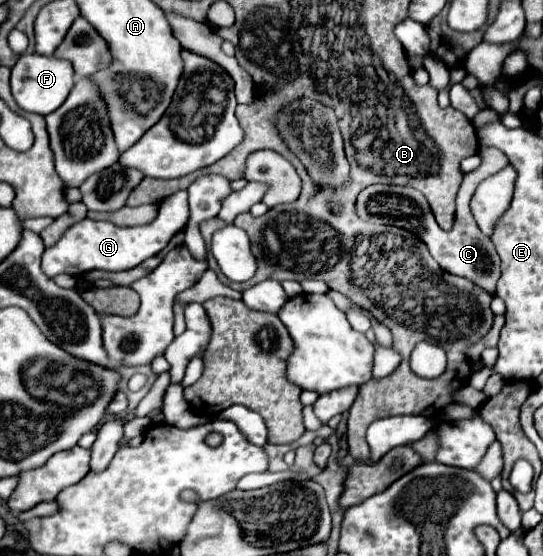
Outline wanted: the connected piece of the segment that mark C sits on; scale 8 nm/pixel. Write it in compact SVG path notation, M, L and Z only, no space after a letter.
M481 147L479 149L479 155L483 157L483 163L481 167L477 167L475 171L467 173L463 177L463 185L459 189L459 195L457 195L457 215L455 215L455 225L451 231L443 231L431 209L429 209L429 203L425 199L423 193L419 193L417 189L409 187L409 185L369 185L367 189L363 189L359 193L359 199L357 199L357 213L361 219L369 221L369 223L379 223L379 225L395 225L395 227L403 227L407 231L413 231L417 233L429 247L433 259L449 273L453 275L459 275L459 277L465 277L465 279L471 279L475 285L483 287L485 291L489 291L491 295L495 295L495 285L497 285L497 279L501 275L499 271L499 255L495 251L495 245L489 237L485 237L481 233L481 229L477 227L473 215L471 215L471 209L469 209L469 201L479 185L479 181L495 175L499 169L503 169L505 165L509 165L509 159L503 151L495 149L495 147Z

